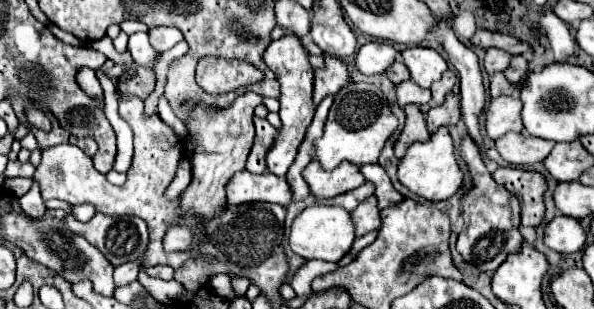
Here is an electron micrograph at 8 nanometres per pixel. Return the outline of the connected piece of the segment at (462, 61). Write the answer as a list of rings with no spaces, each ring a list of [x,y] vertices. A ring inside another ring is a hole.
[[[439,22],[439,26],[433,32],[443,38],[443,48],[449,56],[449,62],[455,66],[459,74],[463,122],[471,140],[479,146],[479,152],[483,156],[485,148],[483,148],[483,138],[479,134],[479,116],[483,114],[483,108],[485,108],[485,88],[481,80],[477,54],[469,50],[467,46],[463,46],[445,22]]]

